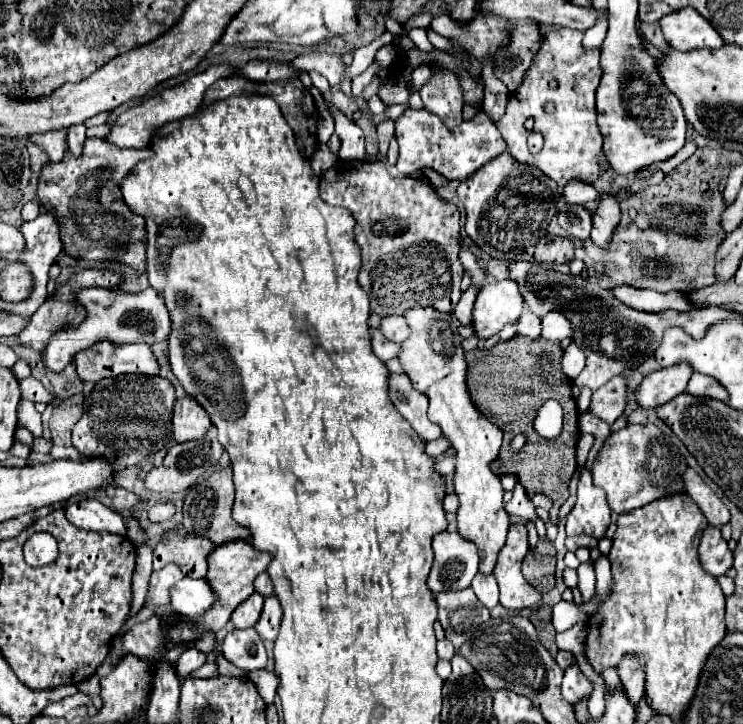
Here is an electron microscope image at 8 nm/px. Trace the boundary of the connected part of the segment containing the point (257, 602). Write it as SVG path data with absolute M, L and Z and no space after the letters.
M254 593L240 607L236 607L236 611L230 617L230 621L234 623L234 627L236 629L250 629L250 627L254 627L256 621L258 621L258 617L260 617L262 603L264 603L264 597L258 595L258 593Z

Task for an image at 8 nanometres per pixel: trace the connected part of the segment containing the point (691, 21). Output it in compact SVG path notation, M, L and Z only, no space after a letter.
M692 7L668 13L658 23L666 41L680 51L724 45L724 41L712 29L712 25L706 19L702 19L700 13L696 13Z

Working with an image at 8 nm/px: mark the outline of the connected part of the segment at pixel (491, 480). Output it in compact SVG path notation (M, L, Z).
M412 307L404 313L404 319L410 327L410 335L398 347L398 359L412 381L412 385L428 397L428 419L440 425L442 435L450 441L450 447L456 451L456 471L454 471L454 493L458 495L460 507L456 513L458 533L476 543L480 551L480 573L490 575L496 565L496 555L504 547L510 515L502 503L502 483L490 471L490 463L496 459L502 445L502 431L498 425L490 423L474 407L468 389L466 389L466 359L460 345L462 337L454 327L450 313L440 313L432 307Z

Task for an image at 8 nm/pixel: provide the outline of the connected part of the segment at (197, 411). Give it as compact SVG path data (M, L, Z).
M192 397L176 399L172 415L172 437L176 443L202 439L210 425L208 413Z

